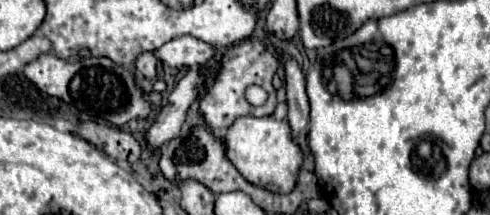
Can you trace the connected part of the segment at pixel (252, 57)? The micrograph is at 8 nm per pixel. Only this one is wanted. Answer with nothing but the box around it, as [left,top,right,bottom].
[200,40,278,128]

